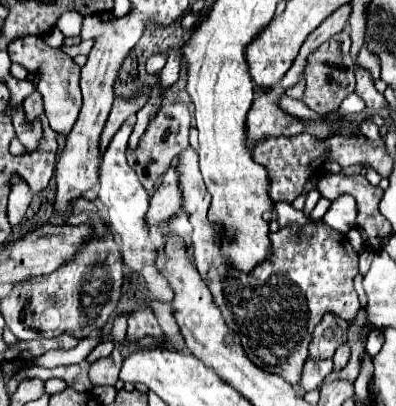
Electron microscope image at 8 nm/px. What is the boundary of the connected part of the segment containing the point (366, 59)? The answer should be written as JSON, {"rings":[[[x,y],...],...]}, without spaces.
{"rings":[[[361,49],[359,51],[359,65],[365,67],[373,79],[379,77],[379,59],[377,55],[373,55],[369,49]]]}

